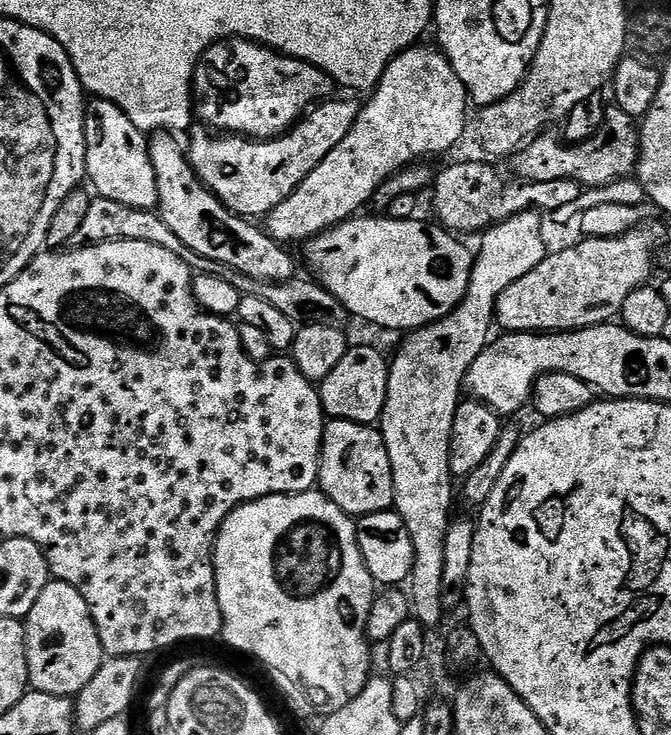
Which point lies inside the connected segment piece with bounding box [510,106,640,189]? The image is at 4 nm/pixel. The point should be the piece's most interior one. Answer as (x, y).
(611, 153)

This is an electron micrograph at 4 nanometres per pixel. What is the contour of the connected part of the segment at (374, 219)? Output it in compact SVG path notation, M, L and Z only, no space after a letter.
M360 214L313 236L303 248L305 258L312 260L311 275L327 292L334 294L334 298L338 298L345 313L352 315L353 312L366 323L377 324L380 328L407 333L446 318L467 296L474 256L464 249L462 241L455 238L460 239L436 222L428 225L420 218L389 220L379 215Z

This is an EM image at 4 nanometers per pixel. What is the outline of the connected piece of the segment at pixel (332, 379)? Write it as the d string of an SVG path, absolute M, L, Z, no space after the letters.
M351 345L342 362L338 362L338 366L334 366L334 370L330 370L330 374L319 381L320 404L325 417L356 421L359 424L377 423L389 389L389 367L387 357L384 358L374 347Z

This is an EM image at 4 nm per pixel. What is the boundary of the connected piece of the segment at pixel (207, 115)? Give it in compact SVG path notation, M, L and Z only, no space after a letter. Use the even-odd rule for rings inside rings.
M220 40L205 50L192 79L194 116L220 134L274 140L284 135L317 102L333 95L334 81L304 60L285 56L255 40Z

